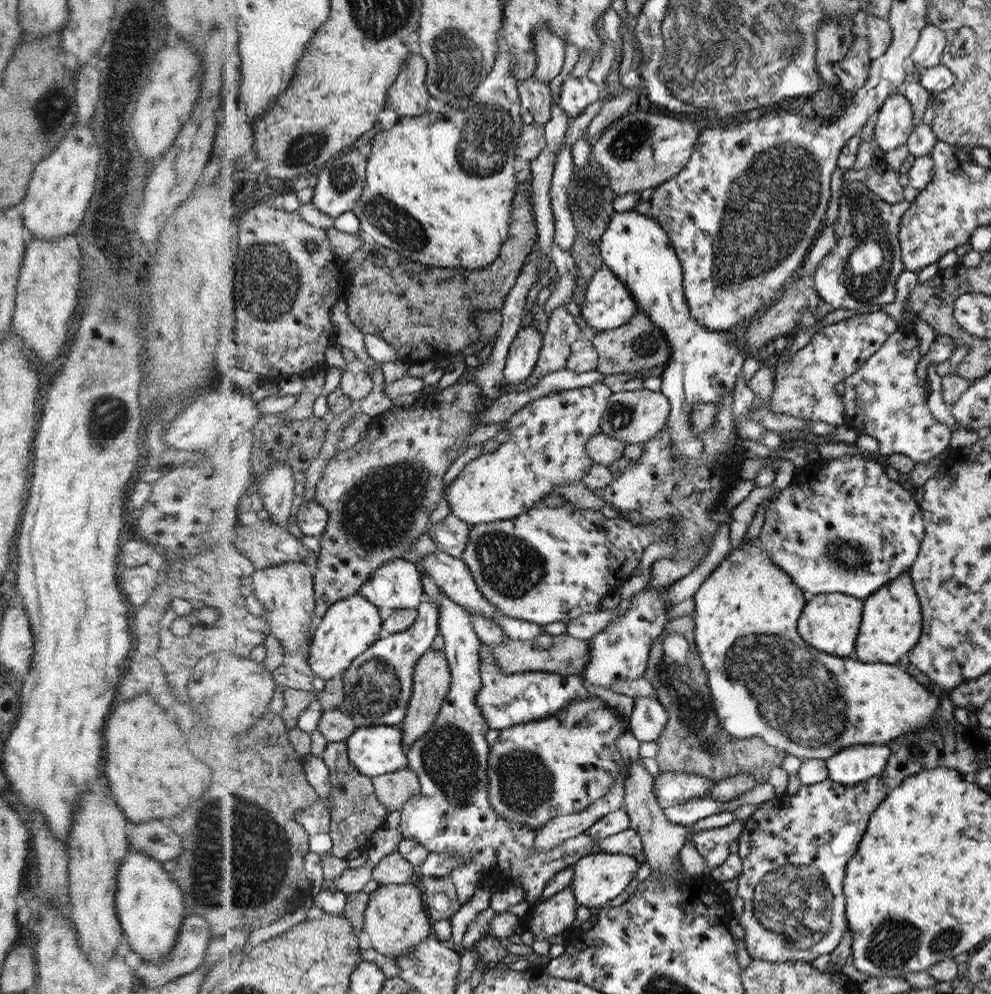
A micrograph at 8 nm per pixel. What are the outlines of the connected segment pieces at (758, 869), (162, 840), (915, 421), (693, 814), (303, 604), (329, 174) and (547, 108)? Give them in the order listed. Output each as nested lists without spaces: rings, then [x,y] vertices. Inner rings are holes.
[[[881,776],[873,777],[852,786],[838,784],[829,778],[816,784],[802,785],[796,794],[776,795],[772,800],[762,802],[760,808],[754,812],[746,821],[743,822],[743,829],[737,836],[738,854],[742,859],[742,871],[738,878],[737,900],[738,900],[738,916],[739,922],[745,931],[745,944],[747,954],[754,960],[764,960],[768,962],[781,962],[790,960],[803,960],[804,962],[812,962],[820,956],[831,954],[832,950],[840,944],[840,938],[844,936],[844,930],[848,930],[846,918],[844,918],[844,908],[847,908],[847,900],[844,900],[843,880],[844,872],[849,858],[856,852],[860,840],[864,836],[867,829],[868,821],[873,814],[885,803],[888,798],[888,788]]]
[[[150,820],[135,826],[129,838],[130,849],[138,849],[161,863],[175,859],[183,851],[183,840],[160,820]]]
[[[900,330],[894,332],[890,338],[872,355],[862,366],[843,379],[845,391],[842,394],[843,404],[846,405],[846,416],[851,428],[859,435],[868,434],[878,440],[879,453],[881,459],[885,459],[892,454],[904,454],[909,456],[914,462],[922,463],[936,458],[944,449],[949,448],[951,430],[946,424],[940,423],[930,413],[927,403],[927,396],[923,386],[918,382],[917,364],[920,360],[918,354],[918,338],[910,330]]]
[[[708,797],[693,798],[685,804],[664,809],[663,814],[673,823],[692,826],[708,816],[724,813],[723,803],[718,801]]]
[[[287,562],[278,566],[258,569],[252,578],[246,583],[248,592],[254,593],[267,608],[265,618],[272,625],[273,634],[282,642],[285,652],[290,654],[302,654],[309,662],[309,652],[315,634],[315,618],[317,611],[317,589],[315,569],[305,562]]]
[[[359,151],[329,162],[319,171],[314,204],[334,219],[354,211],[366,191],[368,158]]]
[[[544,82],[520,83],[521,105],[534,118],[534,124],[543,127],[551,119],[554,98],[551,86]]]

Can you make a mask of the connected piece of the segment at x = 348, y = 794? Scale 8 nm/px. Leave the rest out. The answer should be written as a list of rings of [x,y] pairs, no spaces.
[[[329,742],[327,747],[324,760],[332,768],[332,782],[340,788],[338,792],[344,792],[344,796],[340,796],[340,798],[344,798],[344,802],[338,804],[340,808],[334,809],[334,814],[338,816],[340,824],[345,826],[345,828],[340,828],[340,832],[345,833],[342,836],[336,836],[334,854],[345,856],[348,859],[352,852],[360,852],[362,848],[372,846],[373,834],[385,828],[390,810],[377,796],[373,777],[360,772],[360,769],[352,762],[347,742]]]

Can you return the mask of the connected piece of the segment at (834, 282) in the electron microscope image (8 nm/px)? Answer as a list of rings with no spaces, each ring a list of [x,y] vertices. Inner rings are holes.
[[[861,181],[844,183],[842,192],[838,219],[834,222],[837,245],[818,264],[813,285],[819,297],[834,310],[846,308],[871,313],[880,304],[893,302],[898,275],[905,271],[898,236],[901,234],[902,214],[910,204],[886,204]]]

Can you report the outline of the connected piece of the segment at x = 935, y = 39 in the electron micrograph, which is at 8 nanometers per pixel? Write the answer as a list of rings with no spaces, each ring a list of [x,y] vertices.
[[[927,22],[920,31],[917,45],[914,47],[909,60],[926,68],[940,65],[947,45],[945,32]]]

